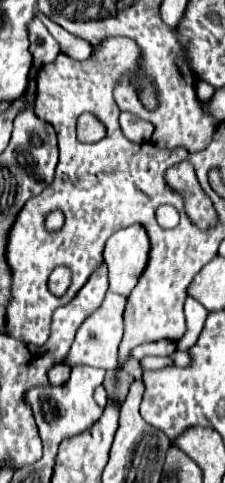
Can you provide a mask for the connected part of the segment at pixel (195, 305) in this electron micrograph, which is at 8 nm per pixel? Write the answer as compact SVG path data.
M189 296L185 300L185 318L187 318L187 332L177 342L177 350L189 350L197 342L207 318L207 310L193 296Z

